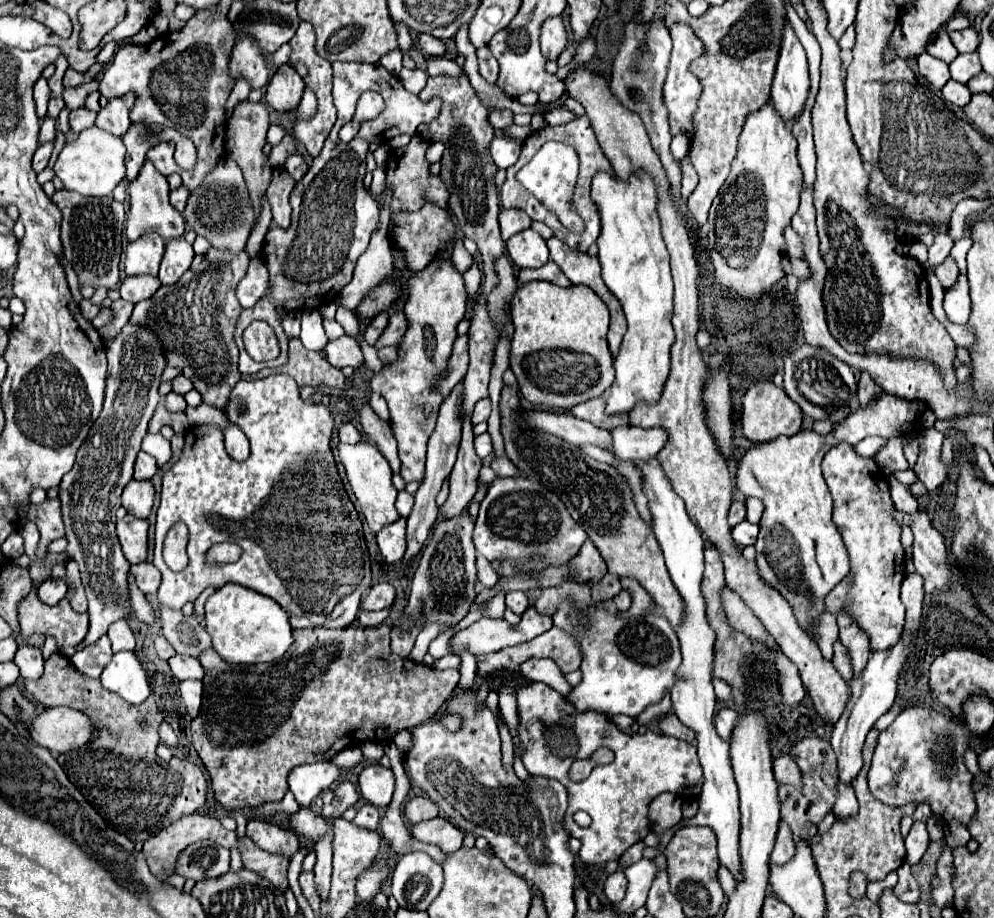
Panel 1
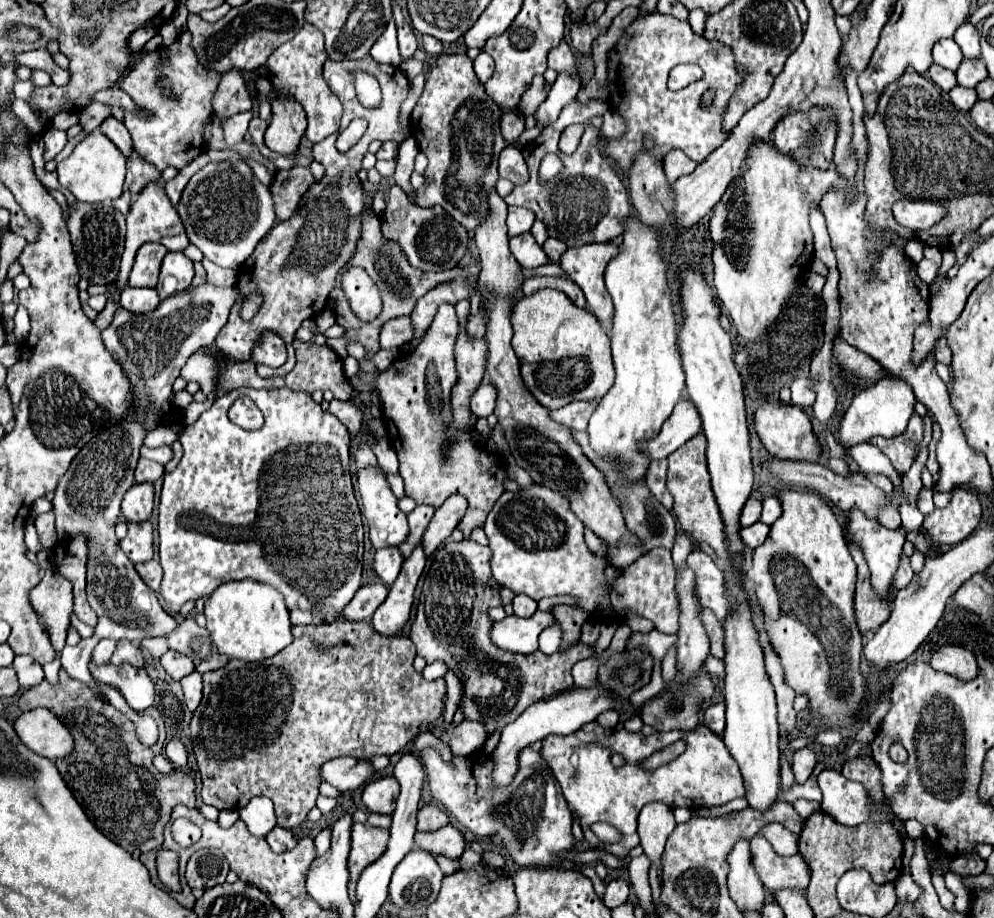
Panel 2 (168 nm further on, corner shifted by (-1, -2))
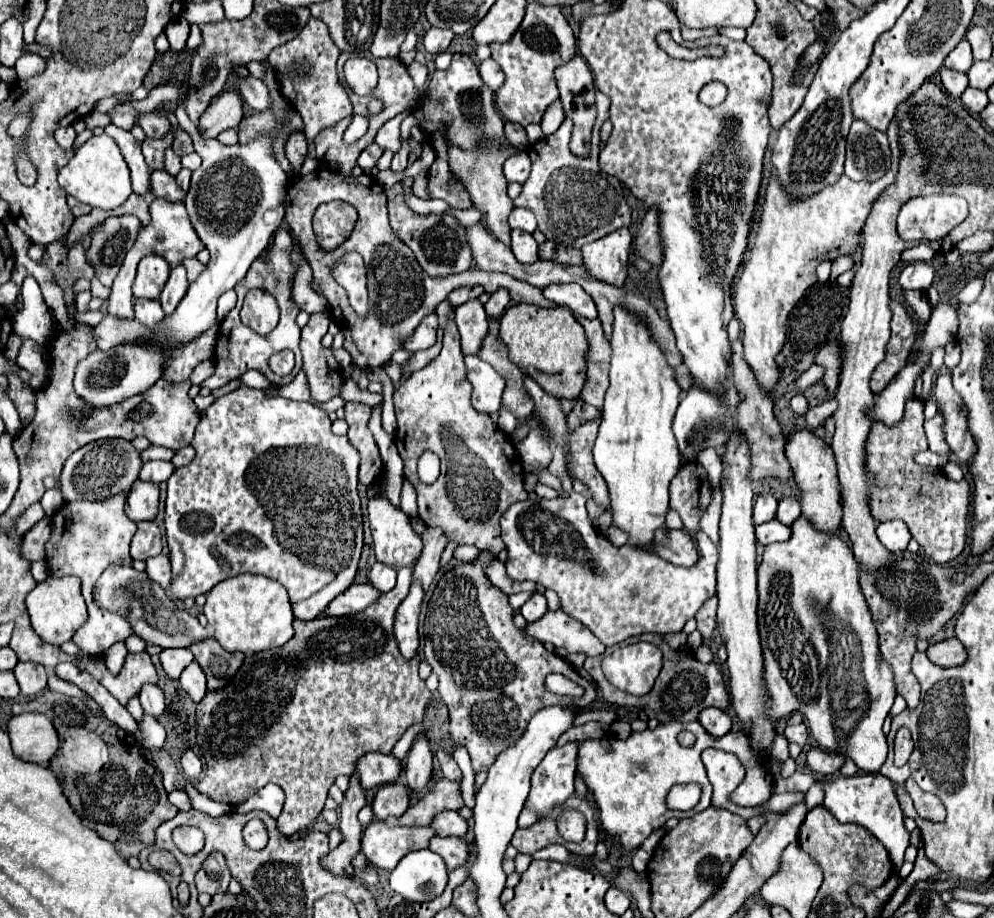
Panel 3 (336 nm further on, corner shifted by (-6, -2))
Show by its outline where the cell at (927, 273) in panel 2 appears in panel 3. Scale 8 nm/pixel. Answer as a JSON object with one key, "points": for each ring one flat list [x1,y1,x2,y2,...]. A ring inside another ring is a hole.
{"points":[[911,263,901,271,897,283,905,291,909,291,909,289,925,291,935,281,935,275,937,273,935,273,935,269,931,265,927,265,927,263]]}

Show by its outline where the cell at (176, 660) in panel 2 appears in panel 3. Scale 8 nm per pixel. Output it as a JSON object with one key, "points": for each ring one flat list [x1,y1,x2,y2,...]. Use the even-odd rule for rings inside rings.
{"points":[[163,649,159,655,163,671,171,679,179,679,181,671,193,661,193,653,189,649]]}

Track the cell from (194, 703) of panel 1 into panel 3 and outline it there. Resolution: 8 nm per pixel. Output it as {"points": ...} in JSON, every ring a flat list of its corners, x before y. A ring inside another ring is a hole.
{"points":[[197,661,189,663,189,667,185,667,185,671,183,671,181,677,179,677,179,683,181,683,183,691,187,691,189,697,191,697,195,703,199,703,199,701,205,697,205,693,207,693,205,673,201,671,201,667,199,667]]}

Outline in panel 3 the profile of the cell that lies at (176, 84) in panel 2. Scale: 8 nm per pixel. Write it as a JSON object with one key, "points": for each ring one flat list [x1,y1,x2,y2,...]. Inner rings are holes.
{"points":[[171,129,165,137,161,137,161,139,151,139,151,137,147,137,147,139,141,143,145,161,147,161,147,165,149,165,151,169,163,169,163,151,165,151,167,147,171,147,171,143,173,143,173,129]]}

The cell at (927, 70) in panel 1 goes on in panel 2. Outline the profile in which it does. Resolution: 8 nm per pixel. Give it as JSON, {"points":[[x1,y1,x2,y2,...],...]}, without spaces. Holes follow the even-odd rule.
{"points":[[936,63,930,65,928,77,930,77,938,87,942,87,944,91,950,91,950,89,956,85,956,75,954,75,952,71,944,69,944,67,938,67]]}

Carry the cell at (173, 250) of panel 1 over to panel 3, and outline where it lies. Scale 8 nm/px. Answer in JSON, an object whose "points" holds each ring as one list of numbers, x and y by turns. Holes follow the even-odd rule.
{"points":[[177,265,171,269,171,275,161,291,161,307,165,311,165,315,171,315,175,311,175,307,179,305,179,301,185,297,185,291,189,287,189,281,187,281,187,273,185,273,185,267,183,265]]}

